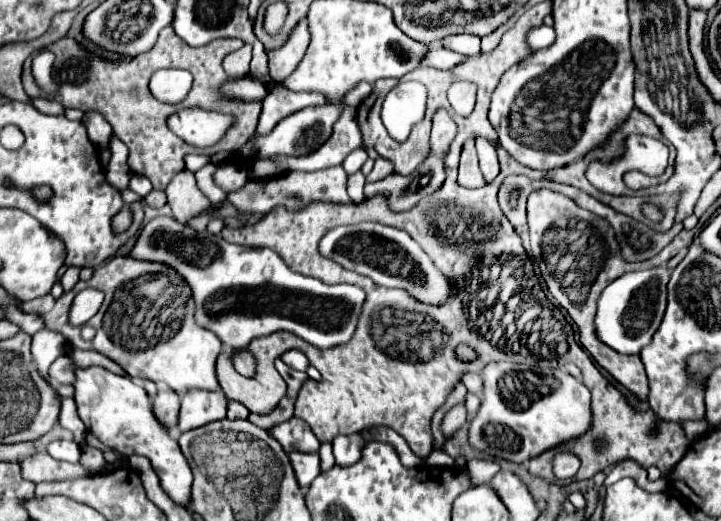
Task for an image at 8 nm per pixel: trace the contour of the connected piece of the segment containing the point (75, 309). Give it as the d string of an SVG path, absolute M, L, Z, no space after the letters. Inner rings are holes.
M86 288L80 294L76 294L70 312L68 312L68 322L72 326L84 326L100 308L104 294L94 288Z

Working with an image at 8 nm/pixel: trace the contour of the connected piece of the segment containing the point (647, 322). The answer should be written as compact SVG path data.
M658 268L626 272L618 280L612 280L598 298L596 334L616 352L640 354L640 350L650 344L662 316L664 310L658 310Z

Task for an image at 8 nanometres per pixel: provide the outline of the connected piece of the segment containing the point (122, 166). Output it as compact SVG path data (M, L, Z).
M114 133L110 141L110 150L111 159L105 168L106 181L118 190L126 189L134 173L127 164L128 148Z

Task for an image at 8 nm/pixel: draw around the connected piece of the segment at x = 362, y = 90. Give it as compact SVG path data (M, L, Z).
M362 82L362 84L358 84L354 90L350 90L346 96L344 96L344 100L342 100L342 104L352 104L352 106L358 106L368 94L372 92L372 86L370 84L366 84L366 82Z

